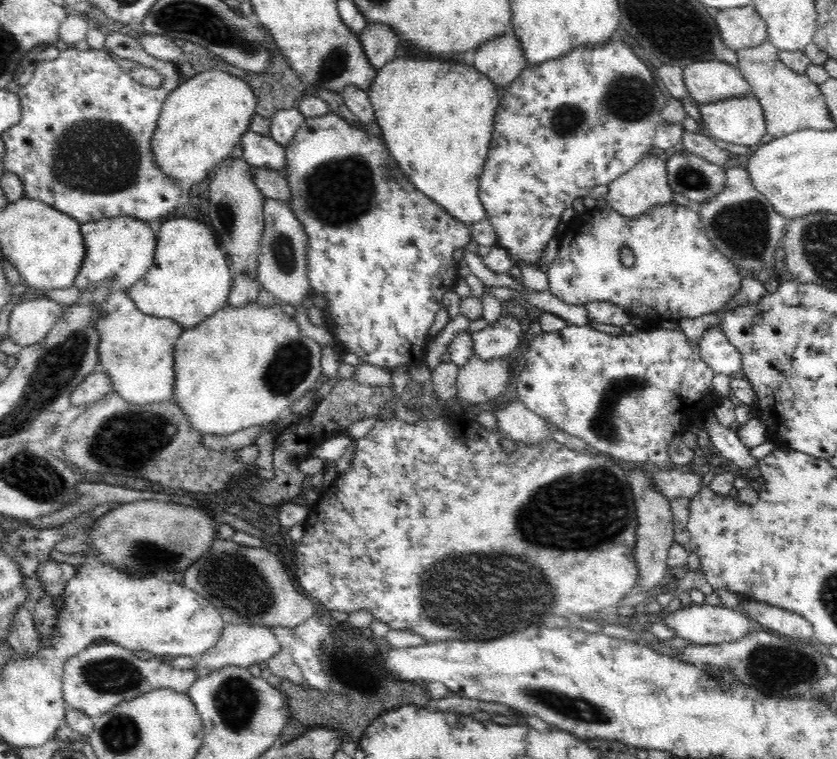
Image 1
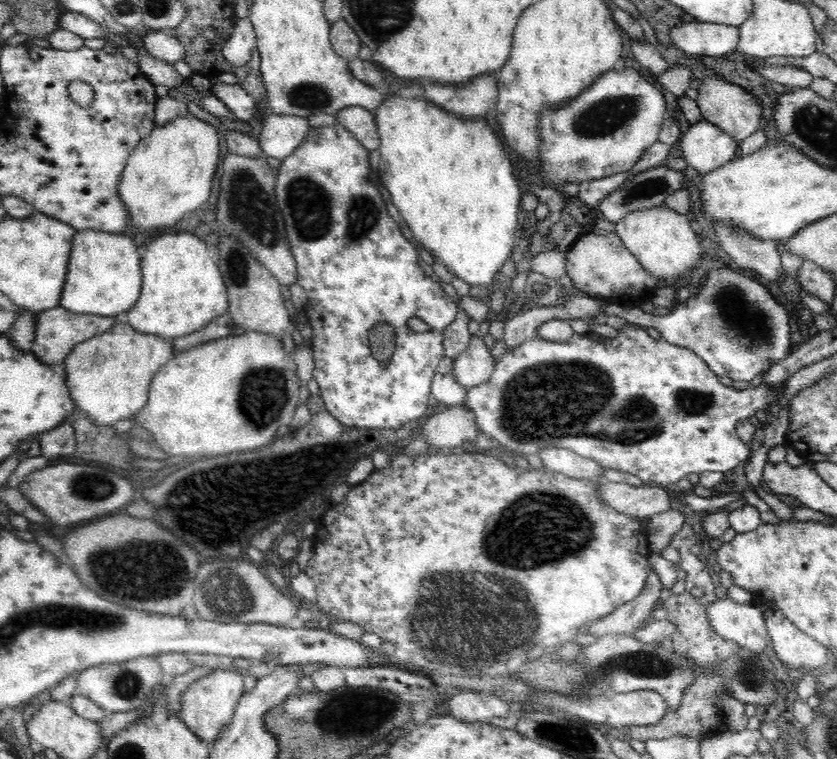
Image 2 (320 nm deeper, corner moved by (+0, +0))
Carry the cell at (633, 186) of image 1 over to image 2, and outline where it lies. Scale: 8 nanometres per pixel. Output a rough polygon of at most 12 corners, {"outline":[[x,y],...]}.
{"outline":[[663,204],[628,212],[615,233],[658,280],[701,260],[686,215]]}

